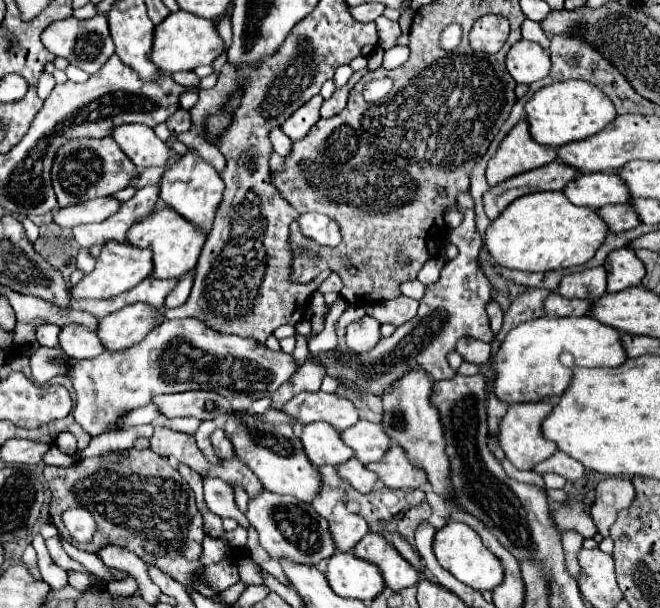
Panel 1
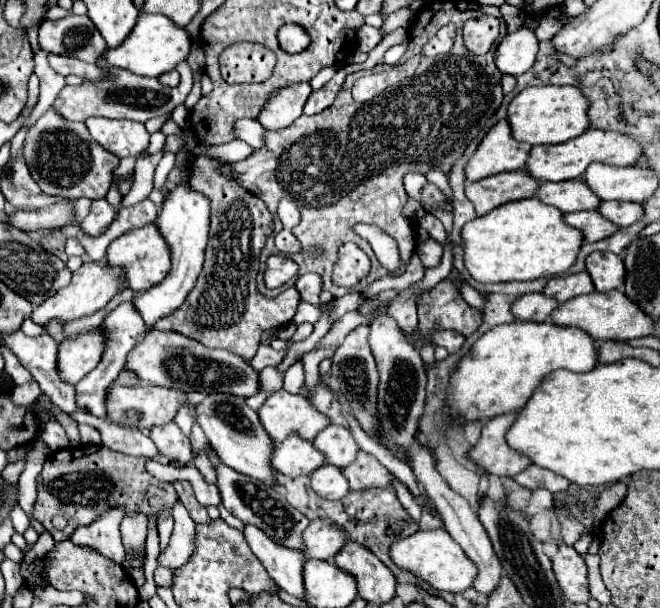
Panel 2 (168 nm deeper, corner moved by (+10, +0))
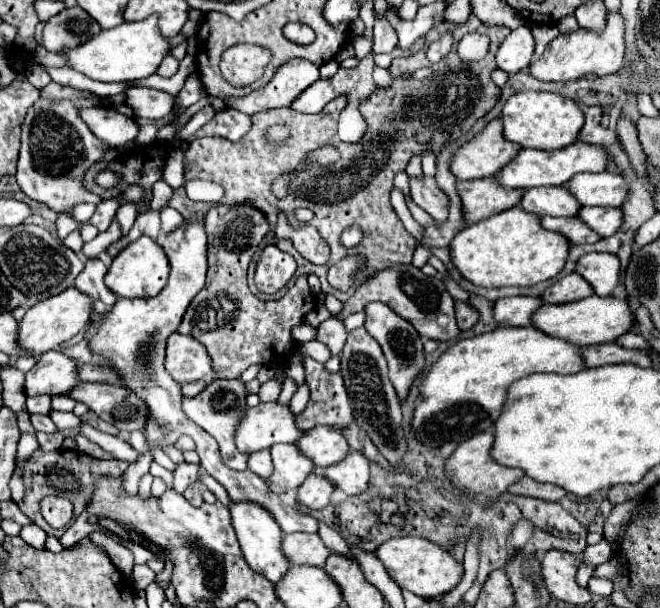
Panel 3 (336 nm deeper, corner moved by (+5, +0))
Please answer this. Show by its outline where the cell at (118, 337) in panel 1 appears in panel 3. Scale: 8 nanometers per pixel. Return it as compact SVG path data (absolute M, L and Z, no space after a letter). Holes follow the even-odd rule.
M62 351L44 353L26 373L26 395L62 395L76 385L76 365Z

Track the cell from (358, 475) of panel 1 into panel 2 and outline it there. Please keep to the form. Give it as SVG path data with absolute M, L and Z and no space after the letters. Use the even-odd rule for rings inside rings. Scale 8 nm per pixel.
M323 465L311 473L311 487L317 495L329 501L337 501L349 493L349 481L335 465Z

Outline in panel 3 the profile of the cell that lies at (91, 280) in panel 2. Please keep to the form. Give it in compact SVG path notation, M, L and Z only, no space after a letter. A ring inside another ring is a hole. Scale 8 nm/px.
M74 287L66 289L64 293L44 299L26 311L24 319L18 323L18 345L20 345L20 349L24 349L36 357L42 353L48 353L48 351L52 351L52 347L66 343L80 329L84 329L90 313L92 313L90 299L82 297L78 293L78 289L74 289Z

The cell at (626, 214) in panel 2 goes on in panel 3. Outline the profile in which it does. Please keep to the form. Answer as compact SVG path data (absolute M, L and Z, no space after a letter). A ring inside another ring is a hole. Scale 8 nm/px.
M582 207L578 211L578 219L586 223L600 237L608 237L608 235L614 235L616 229L620 229L622 211L606 209L606 207Z

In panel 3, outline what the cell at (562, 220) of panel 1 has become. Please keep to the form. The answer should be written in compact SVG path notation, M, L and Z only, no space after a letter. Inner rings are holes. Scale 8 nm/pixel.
M512 207L508 211L502 211L490 219L478 221L474 225L464 227L450 243L450 259L454 267L462 273L464 279L468 279L476 287L530 287L540 281L548 281L554 275L558 275L566 263L566 249L570 249L568 241L562 241L558 233L546 233L546 229L538 229L538 217L530 213L522 213L522 209Z

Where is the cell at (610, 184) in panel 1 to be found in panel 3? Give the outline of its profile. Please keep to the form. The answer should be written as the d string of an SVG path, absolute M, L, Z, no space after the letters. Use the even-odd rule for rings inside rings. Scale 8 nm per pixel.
M534 187L522 193L520 209L540 217L576 217L580 205L566 193L566 187Z

